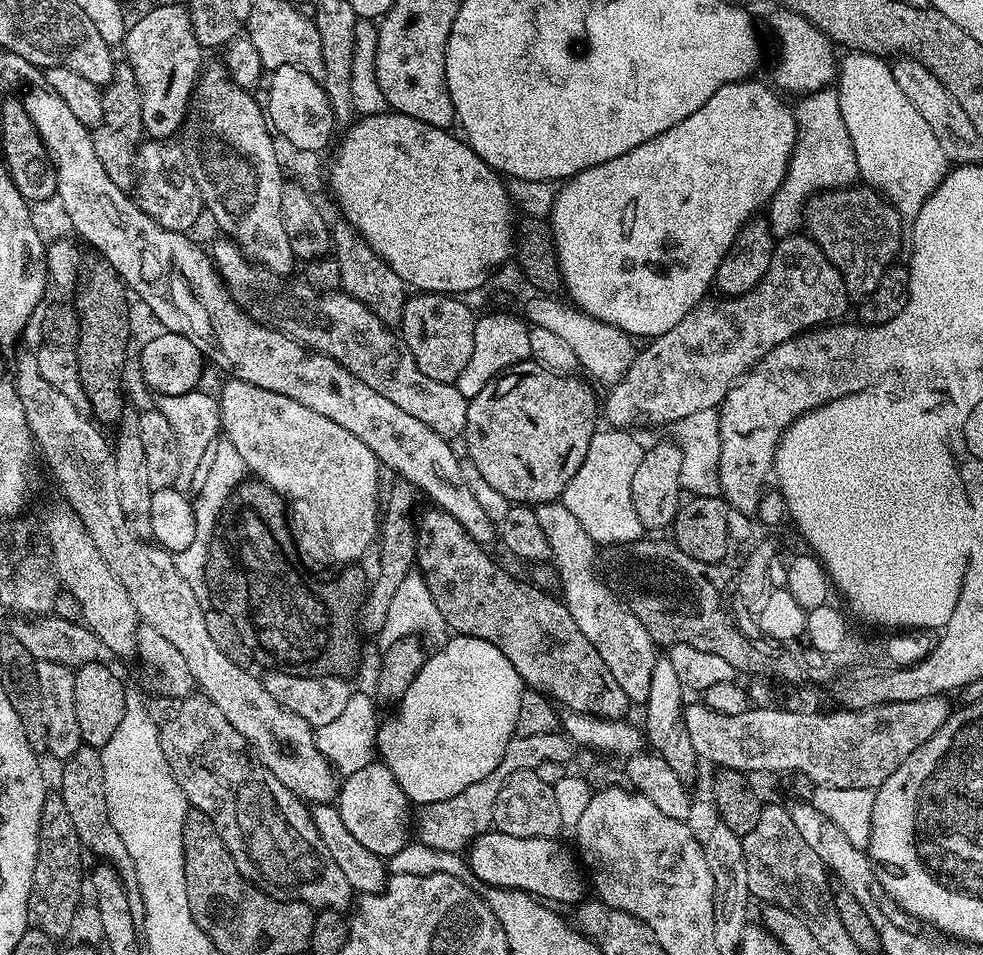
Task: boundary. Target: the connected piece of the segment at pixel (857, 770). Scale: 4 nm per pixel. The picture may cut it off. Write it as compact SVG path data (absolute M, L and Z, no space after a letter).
M941 694L939 696L927 696L926 698L918 698L914 702L890 702L889 704L870 704L860 706L857 712L791 712L788 708L772 708L773 706L749 706L742 714L734 714L727 716L726 714L718 714L714 710L710 710L703 702L696 704L689 703L684 709L684 725L686 726L686 734L690 734L690 742L694 742L694 750L697 757L701 761L709 760L710 763L716 764L717 769L733 768L745 774L753 774L752 772L776 772L775 774L783 774L786 772L801 772L806 774L806 778L810 778L813 785L823 786L825 788L870 788L877 789L882 782L886 782L886 778L890 778L890 774L894 774L894 770L898 770L898 766L902 766L902 762L906 762L906 758L910 758L910 754L914 754L914 750L918 750L918 746L922 746L922 742L926 742L938 729L942 726L942 722L946 722L946 718L951 716L954 708L948 705L949 697Z

